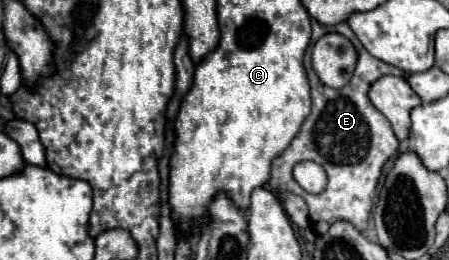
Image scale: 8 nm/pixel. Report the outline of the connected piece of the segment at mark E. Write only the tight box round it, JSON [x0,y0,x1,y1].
[269,19,403,235]

